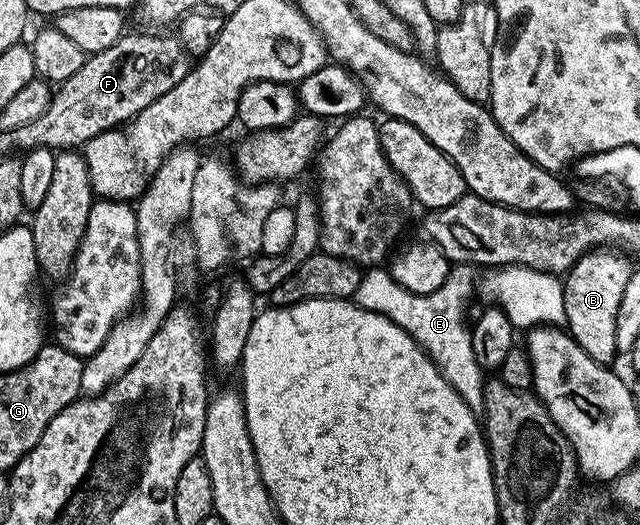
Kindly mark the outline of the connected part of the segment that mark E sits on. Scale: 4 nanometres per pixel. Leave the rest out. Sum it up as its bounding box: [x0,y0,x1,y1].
[353,263,488,416]

